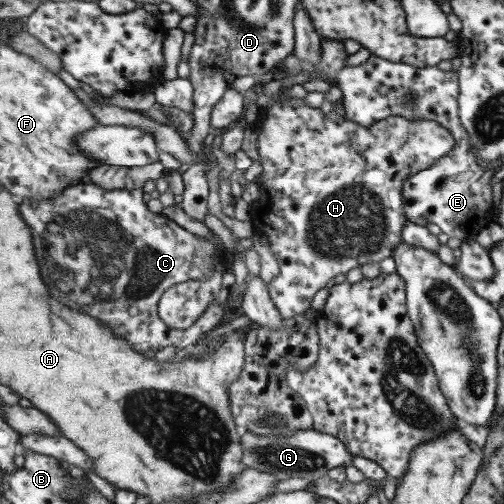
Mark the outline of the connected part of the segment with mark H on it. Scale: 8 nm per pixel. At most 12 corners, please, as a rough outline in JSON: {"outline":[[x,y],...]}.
{"outline":[[272,98],[251,205],[285,319],[391,256],[402,186],[454,148]]}

